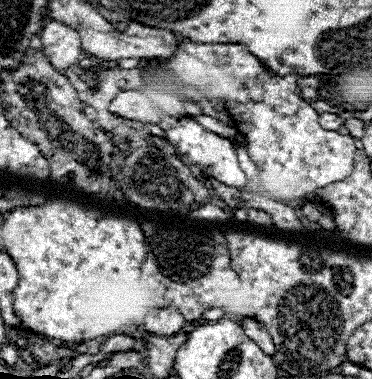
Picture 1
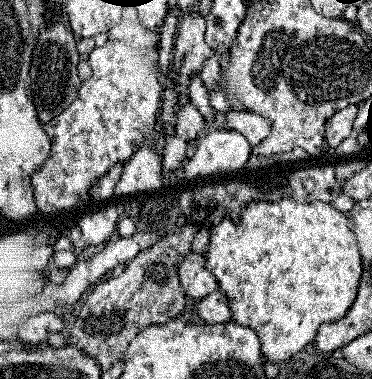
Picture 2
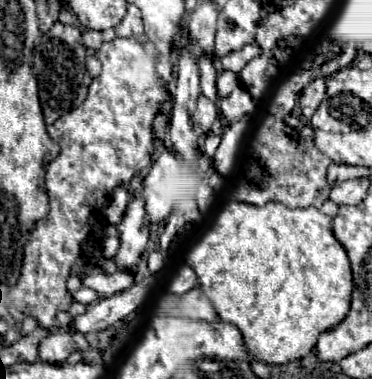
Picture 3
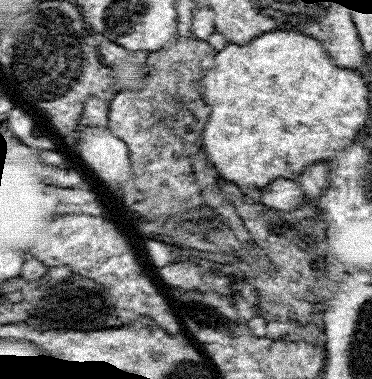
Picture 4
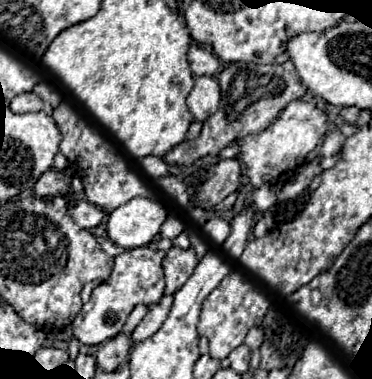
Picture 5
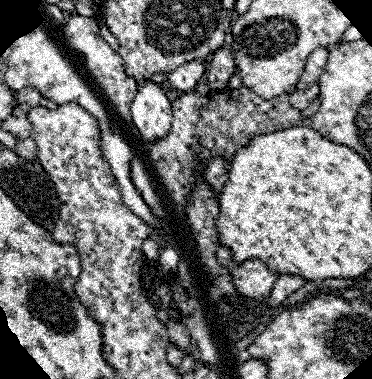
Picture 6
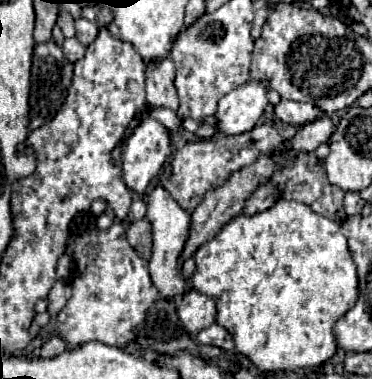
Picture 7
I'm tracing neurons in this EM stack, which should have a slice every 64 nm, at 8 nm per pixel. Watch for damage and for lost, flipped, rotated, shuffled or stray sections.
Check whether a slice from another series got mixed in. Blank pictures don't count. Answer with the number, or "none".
none

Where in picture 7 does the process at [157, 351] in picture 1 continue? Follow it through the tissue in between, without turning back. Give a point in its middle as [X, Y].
[354, 203]

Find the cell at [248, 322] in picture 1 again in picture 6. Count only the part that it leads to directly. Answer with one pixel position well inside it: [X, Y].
[221, 67]

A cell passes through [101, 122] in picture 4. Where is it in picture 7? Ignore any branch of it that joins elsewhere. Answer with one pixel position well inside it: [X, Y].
[290, 113]

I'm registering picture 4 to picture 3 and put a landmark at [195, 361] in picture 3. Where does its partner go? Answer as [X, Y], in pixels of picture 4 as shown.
[361, 186]

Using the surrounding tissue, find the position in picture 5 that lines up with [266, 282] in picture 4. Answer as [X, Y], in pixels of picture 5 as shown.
[279, 146]

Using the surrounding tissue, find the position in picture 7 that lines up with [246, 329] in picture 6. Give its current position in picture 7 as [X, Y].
[163, 341]

